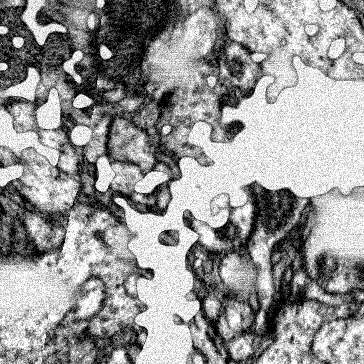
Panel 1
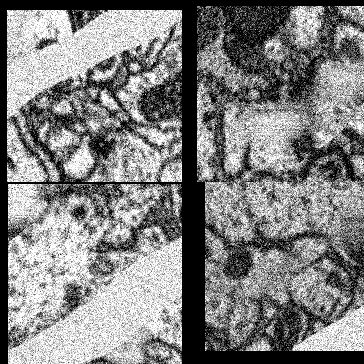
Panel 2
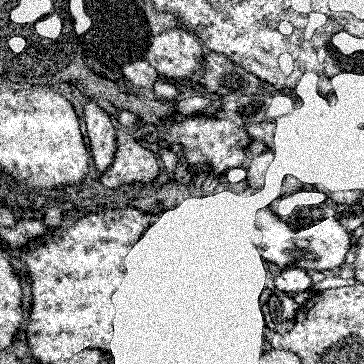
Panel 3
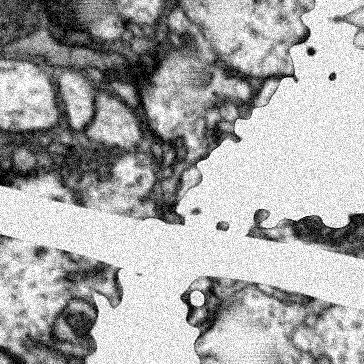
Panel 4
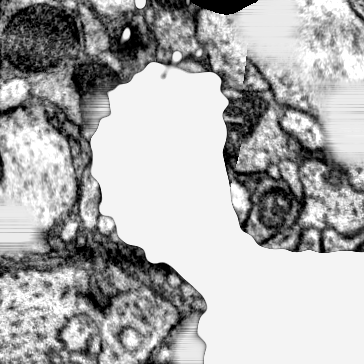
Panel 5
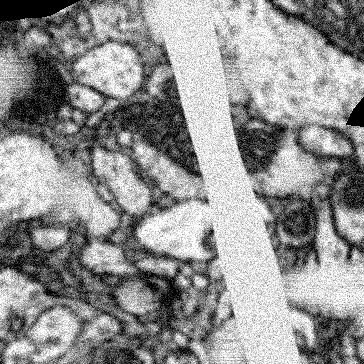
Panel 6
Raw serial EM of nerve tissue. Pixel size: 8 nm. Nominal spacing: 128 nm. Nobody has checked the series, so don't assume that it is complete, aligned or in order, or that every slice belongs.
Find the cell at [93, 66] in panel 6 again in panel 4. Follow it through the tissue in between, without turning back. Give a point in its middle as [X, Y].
[142, 0]

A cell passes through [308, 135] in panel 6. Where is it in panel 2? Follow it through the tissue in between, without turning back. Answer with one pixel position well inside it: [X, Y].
[305, 251]

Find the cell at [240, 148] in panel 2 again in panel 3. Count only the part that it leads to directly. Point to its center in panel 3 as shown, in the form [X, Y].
[102, 133]

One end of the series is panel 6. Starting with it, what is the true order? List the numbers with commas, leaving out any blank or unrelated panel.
6, 5, 1, 2, 4, 3

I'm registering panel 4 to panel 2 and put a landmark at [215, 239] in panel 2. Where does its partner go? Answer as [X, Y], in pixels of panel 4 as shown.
[203, 40]

